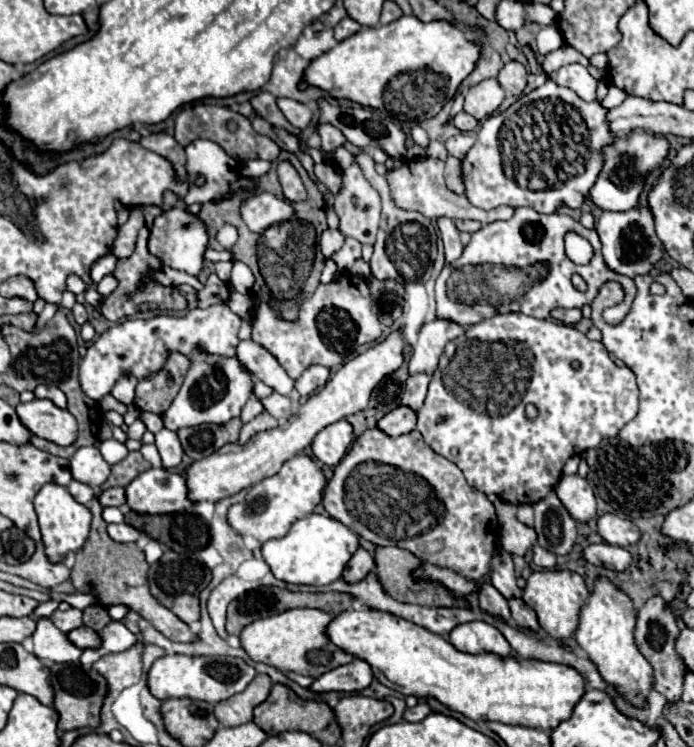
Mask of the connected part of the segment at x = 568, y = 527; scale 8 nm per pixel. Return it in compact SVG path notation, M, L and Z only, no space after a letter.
M554 490L540 502L532 504L536 522L534 530L538 534L538 544L554 554L568 554L576 540L576 520L564 508Z

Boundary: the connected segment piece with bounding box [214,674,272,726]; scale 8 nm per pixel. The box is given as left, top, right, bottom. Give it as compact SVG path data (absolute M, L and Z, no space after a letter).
M258 674L242 694L234 694L234 698L228 698L226 702L218 702L214 706L218 722L222 726L240 726L252 722L254 708L268 698L270 688L272 688L270 676Z

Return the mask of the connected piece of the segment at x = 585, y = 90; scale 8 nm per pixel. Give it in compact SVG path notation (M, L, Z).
M582 64L562 66L562 68L556 72L556 84L574 90L574 92L576 92L580 98L584 98L586 102L596 100L598 80L596 80L596 78L588 72L588 68L582 66Z

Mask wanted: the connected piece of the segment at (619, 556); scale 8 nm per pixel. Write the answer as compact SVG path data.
M590 544L582 550L582 558L610 570L624 570L630 564L630 554L624 548L610 544Z

